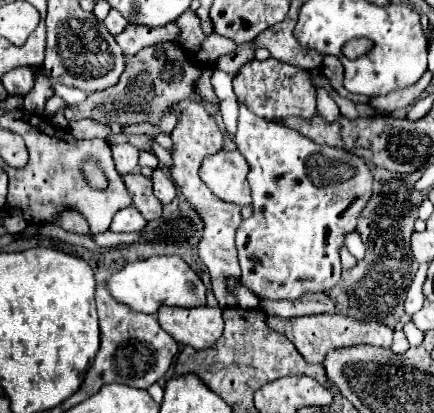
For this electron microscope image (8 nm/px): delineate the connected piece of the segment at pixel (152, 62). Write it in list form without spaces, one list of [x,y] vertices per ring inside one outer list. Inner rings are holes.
[[[154,44],[154,46],[148,46],[144,50],[140,50],[138,54],[134,54],[132,58],[128,58],[126,62],[126,70],[122,72],[120,80],[116,86],[112,88],[106,88],[102,92],[92,92],[88,96],[88,100],[80,106],[70,106],[70,122],[74,120],[82,120],[82,118],[92,118],[92,120],[98,120],[98,122],[120,122],[120,124],[136,124],[136,122],[158,122],[162,112],[166,112],[170,106],[178,104],[180,100],[186,100],[194,94],[194,82],[196,78],[200,76],[200,70],[198,66],[194,66],[188,58],[186,58],[186,52],[178,46],[178,44]]]

